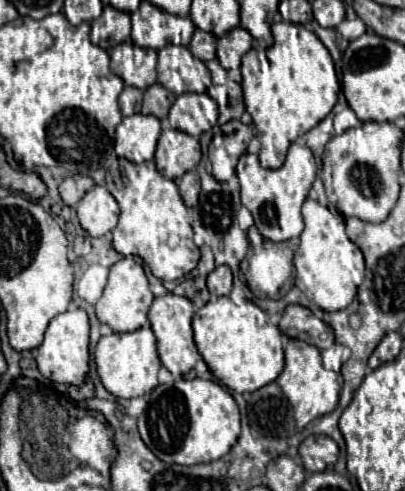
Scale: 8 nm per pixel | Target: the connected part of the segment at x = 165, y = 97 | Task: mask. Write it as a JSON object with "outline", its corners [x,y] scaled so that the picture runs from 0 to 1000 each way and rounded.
{"outline":[[[375,171],[356,187],[356,208],[351,208],[351,232],[375,232],[385,240],[410,240],[415,224],[430,208],[430,191],[410,183],[400,171]]]}

